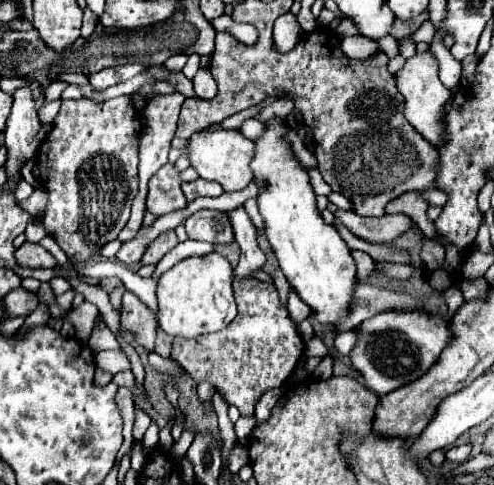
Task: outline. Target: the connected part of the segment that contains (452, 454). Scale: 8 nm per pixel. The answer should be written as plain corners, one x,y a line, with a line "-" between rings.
464,444
464,446
454,446
446,452
446,460
450,462
466,462
468,460
468,454
470,454
470,444

